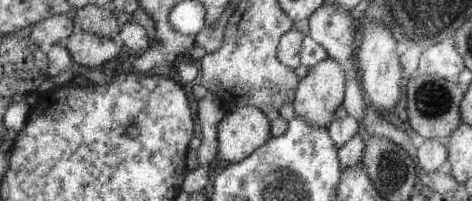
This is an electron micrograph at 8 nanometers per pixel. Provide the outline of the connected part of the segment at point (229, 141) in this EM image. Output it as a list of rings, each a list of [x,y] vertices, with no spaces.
[[[252,105],[228,110],[219,126],[216,161],[239,163],[264,146],[272,137],[272,116]]]

